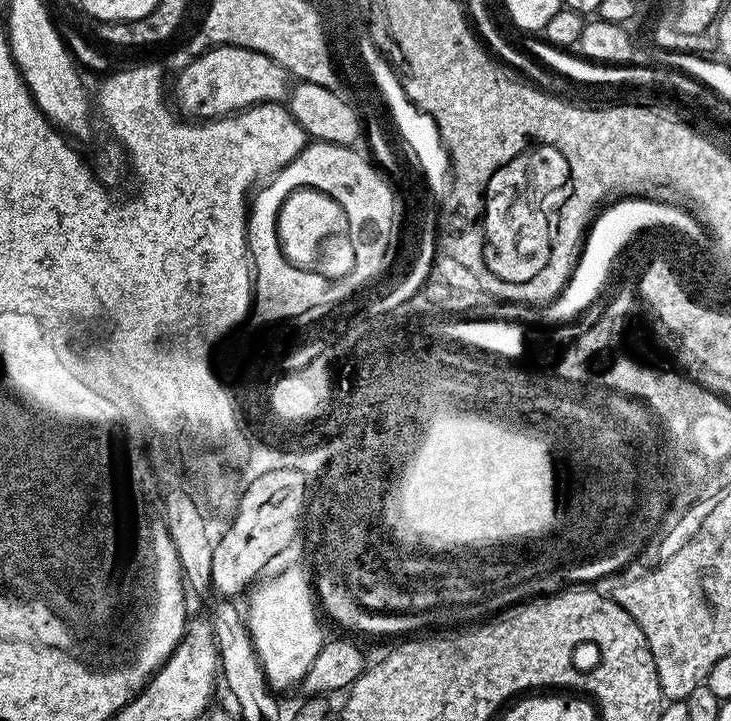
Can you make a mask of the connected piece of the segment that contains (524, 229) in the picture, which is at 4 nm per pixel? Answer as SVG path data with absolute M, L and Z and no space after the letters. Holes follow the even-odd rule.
M540 150L534 156L524 156L518 162L514 162L514 166L504 168L488 186L486 194L484 194L484 204L486 204L486 214L482 214L482 234L488 240L486 246L479 248L478 254L486 256L486 264L488 266L478 266L476 273L480 270L492 270L498 268L498 272L514 272L516 266L508 266L506 260L516 260L516 254L508 254L508 252L522 252L522 248L532 248L526 252L532 252L534 262L544 262L546 254L548 254L548 231L549 231L549 210L554 202L559 202L565 197L564 187L560 185L560 172L556 172L556 160L560 160L560 156L556 156L554 150ZM520 172L532 172L532 176L528 176L528 181L540 180L540 184L536 184L536 188L531 188L529 192L520 192L518 198L510 198L504 200L504 192L500 192L500 184L504 184L504 180L520 180ZM536 192L553 192L552 196L548 196L548 204L532 204L532 196ZM492 240L494 246L498 250L498 258L492 252Z

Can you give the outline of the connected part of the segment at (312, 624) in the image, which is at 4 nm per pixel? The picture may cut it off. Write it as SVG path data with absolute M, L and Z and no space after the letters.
M292 568L273 580L263 580L247 593L246 623L253 648L270 689L292 688L295 684L297 687L303 681L310 662L318 658L318 650L322 650L326 639L324 628L316 617L318 600L314 595L314 584L307 575L304 577Z

